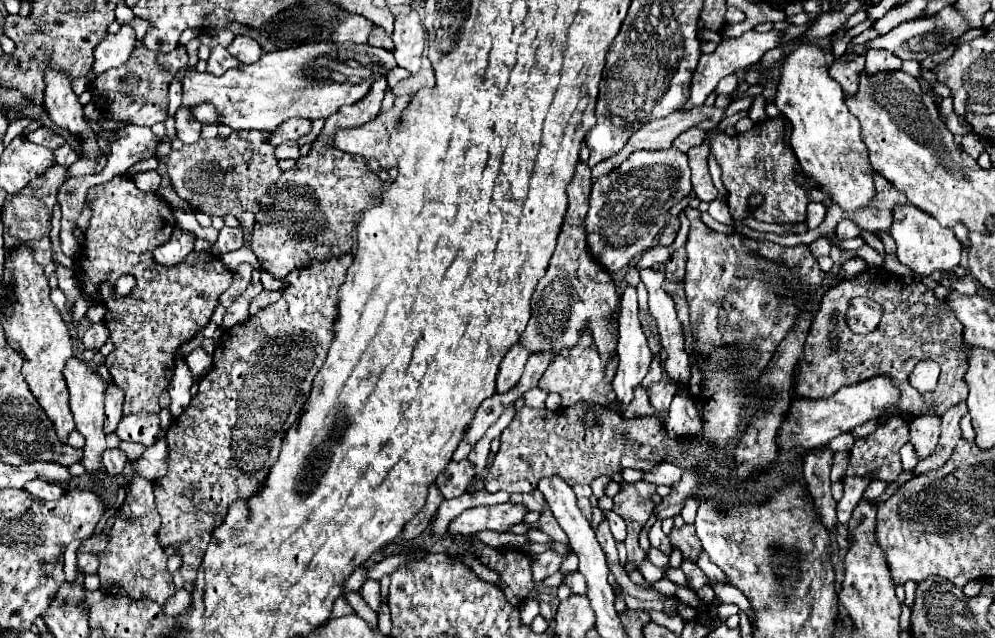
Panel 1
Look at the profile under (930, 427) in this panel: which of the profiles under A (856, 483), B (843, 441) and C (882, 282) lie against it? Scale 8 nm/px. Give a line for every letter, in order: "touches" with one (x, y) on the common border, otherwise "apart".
A: apart
B: apart
C: touches (926, 414)

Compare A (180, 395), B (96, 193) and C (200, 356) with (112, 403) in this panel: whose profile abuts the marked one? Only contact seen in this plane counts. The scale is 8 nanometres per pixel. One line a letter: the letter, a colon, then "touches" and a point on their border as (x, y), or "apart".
A: apart
B: touches (123, 395)
C: apart

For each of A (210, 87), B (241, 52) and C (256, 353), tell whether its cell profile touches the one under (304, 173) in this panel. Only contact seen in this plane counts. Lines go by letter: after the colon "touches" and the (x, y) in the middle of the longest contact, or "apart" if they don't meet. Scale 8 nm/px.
A: touches (359, 100)
B: apart
C: touches (315, 262)

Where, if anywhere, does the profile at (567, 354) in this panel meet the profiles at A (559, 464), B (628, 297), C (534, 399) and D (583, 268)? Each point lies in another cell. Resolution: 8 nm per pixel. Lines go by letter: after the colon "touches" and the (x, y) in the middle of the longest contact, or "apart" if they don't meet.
A: touches (586, 402)
B: touches (613, 378)
C: touches (542, 389)
D: touches (593, 341)

